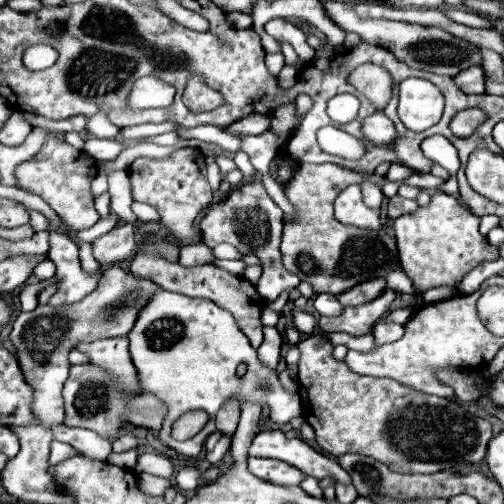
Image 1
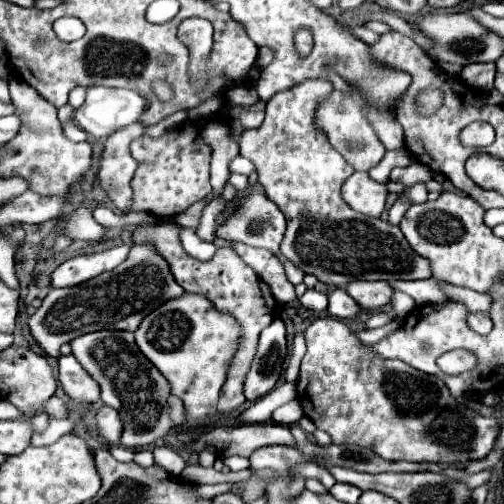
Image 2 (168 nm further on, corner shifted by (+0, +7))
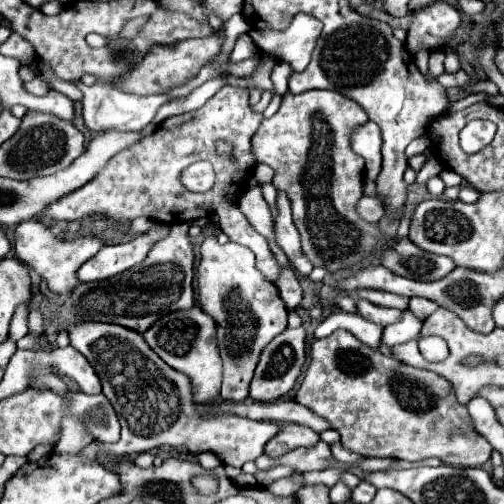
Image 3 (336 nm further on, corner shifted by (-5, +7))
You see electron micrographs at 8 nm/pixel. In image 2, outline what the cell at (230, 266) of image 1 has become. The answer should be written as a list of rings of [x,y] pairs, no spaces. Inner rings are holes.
[[[180,229],[180,239],[182,239],[182,247],[188,255],[192,255],[194,259],[200,259],[200,261],[208,261],[214,257],[216,253],[216,245],[214,243],[206,243],[202,241],[192,229]]]

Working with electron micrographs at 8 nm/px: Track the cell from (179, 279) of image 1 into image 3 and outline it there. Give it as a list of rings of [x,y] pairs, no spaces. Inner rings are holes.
[[[209,235],[201,245],[199,263],[199,305],[217,323],[217,345],[223,359],[223,389],[225,401],[245,401],[249,397],[249,383],[257,367],[259,355],[273,341],[275,335],[287,329],[287,307],[279,297],[277,287],[259,273],[251,249],[225,243],[219,245],[215,235]]]

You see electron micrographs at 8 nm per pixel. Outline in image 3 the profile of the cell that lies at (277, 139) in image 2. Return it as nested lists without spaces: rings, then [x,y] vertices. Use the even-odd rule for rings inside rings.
[[[337,91],[287,93],[279,111],[271,119],[263,119],[255,133],[253,153],[257,161],[273,167],[273,185],[287,191],[303,251],[315,267],[325,267],[327,271],[357,269],[377,255],[381,265],[401,277],[415,281],[443,279],[457,267],[449,257],[431,255],[409,239],[399,241],[395,249],[387,245],[381,251],[381,247],[373,247],[373,239],[381,239],[377,225],[363,221],[355,211],[359,193],[363,193],[365,169],[363,159],[351,149],[351,131],[367,121],[361,105]]]

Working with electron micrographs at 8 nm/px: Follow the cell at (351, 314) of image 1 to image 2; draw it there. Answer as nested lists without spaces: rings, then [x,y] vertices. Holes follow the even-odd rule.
[[[394,289],[390,305],[392,305],[392,309],[394,309],[396,317],[400,317],[400,319],[402,319],[402,317],[406,317],[406,315],[414,309],[414,301],[412,301],[406,293],[402,293],[402,291],[398,291],[398,289]]]

